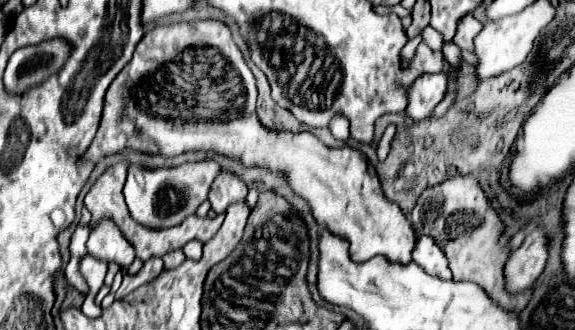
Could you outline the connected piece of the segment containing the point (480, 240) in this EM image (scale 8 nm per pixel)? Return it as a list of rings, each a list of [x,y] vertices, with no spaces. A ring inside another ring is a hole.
[[[457,176],[427,188],[411,212],[411,224],[441,246],[449,260],[453,280],[469,280],[479,284],[501,308],[507,308],[509,312],[519,312],[527,306],[531,290],[525,290],[517,296],[505,292],[503,264],[507,262],[509,248],[505,248],[501,242],[503,222],[489,206],[473,176]]]

